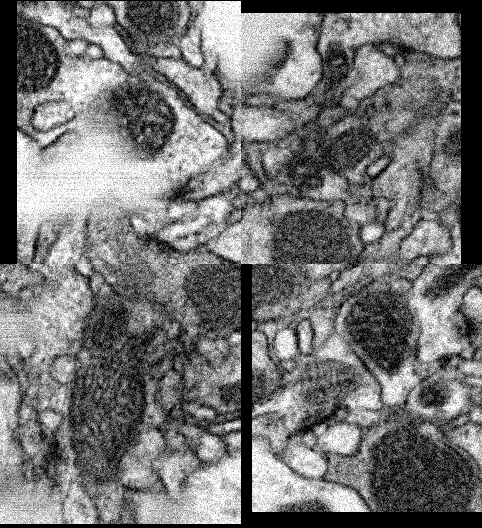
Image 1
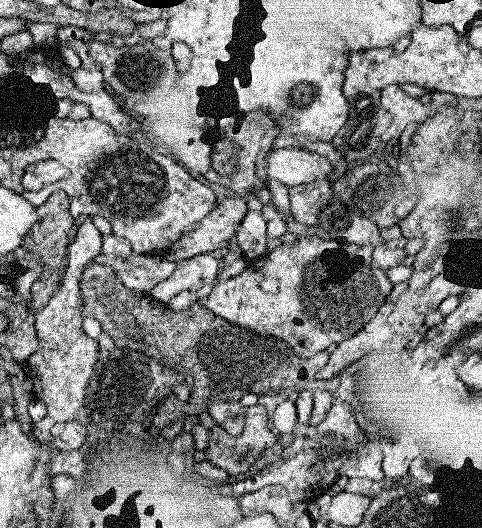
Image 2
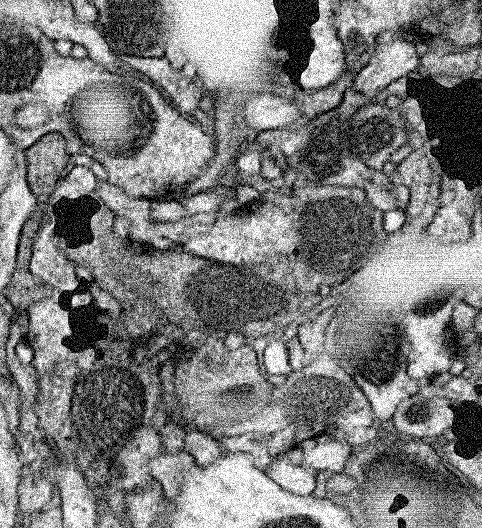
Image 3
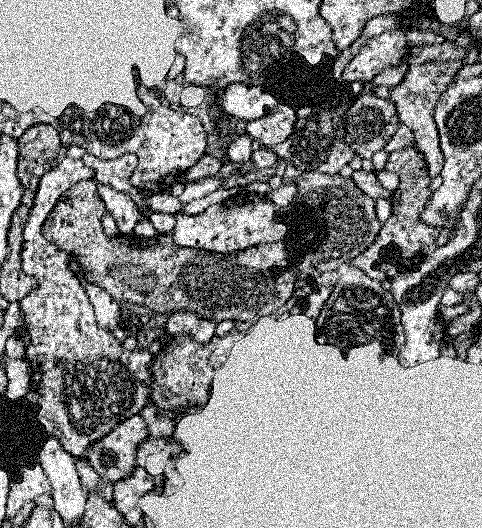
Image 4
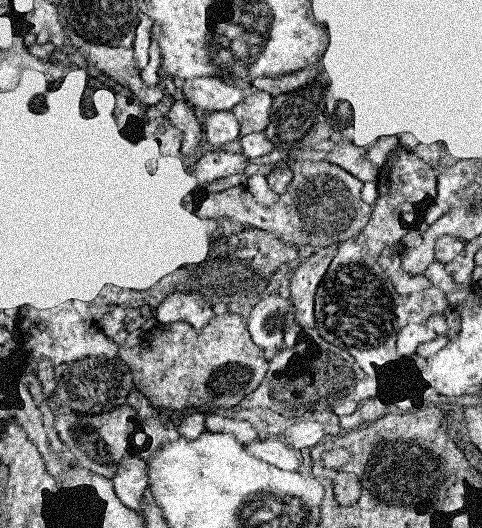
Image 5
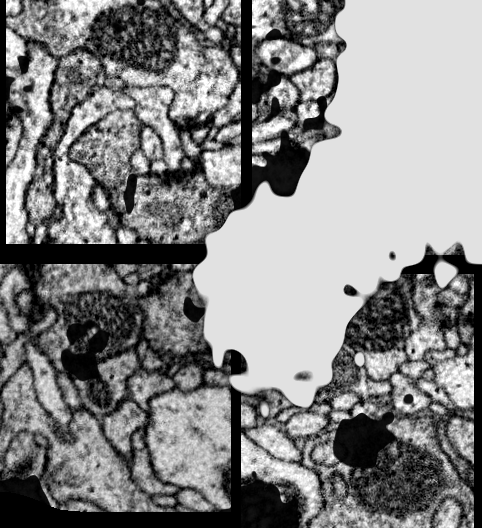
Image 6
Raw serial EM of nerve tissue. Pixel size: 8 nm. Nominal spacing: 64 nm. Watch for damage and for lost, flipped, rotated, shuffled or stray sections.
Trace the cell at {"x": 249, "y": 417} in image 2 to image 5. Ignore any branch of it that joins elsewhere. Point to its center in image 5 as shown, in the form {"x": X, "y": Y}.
{"x": 176, "y": 366}

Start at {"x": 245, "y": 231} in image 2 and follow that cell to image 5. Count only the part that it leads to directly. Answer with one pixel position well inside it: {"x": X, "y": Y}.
{"x": 221, "y": 126}

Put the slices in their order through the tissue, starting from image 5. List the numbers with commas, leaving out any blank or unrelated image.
5, 6, 4, 3, 1, 2

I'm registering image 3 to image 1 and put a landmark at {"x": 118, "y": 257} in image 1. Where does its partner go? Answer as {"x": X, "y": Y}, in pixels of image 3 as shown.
{"x": 101, "y": 257}

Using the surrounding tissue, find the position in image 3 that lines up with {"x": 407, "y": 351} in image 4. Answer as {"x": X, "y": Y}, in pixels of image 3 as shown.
{"x": 416, "y": 362}

